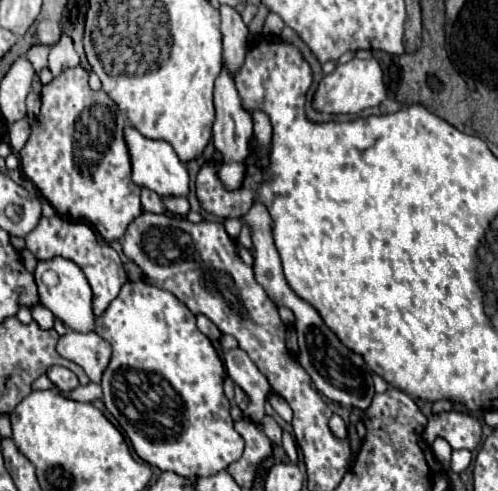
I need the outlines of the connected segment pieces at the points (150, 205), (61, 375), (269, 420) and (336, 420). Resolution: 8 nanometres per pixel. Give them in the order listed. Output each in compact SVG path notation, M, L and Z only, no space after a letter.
M141 187L141 205L145 211L151 211L151 213L165 213L165 207L161 203L161 197L147 189L147 187Z
M49 367L45 375L49 377L49 381L51 381L61 393L69 393L69 391L73 391L75 387L79 387L79 381L77 381L75 373L69 371L69 369L65 369L65 367Z
M265 415L260 423L261 429L265 431L265 435L273 441L273 443L281 443L283 431L277 422L270 416Z
M334 414L333 417L331 417L329 429L331 429L331 433L333 433L337 439L347 437L347 427L345 427L345 423L343 423L343 419L341 419L339 415Z

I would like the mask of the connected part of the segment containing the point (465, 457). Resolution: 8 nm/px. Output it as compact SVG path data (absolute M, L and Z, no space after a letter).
M459 449L459 451L453 451L451 455L451 471L455 473L463 473L471 463L471 451L467 449Z

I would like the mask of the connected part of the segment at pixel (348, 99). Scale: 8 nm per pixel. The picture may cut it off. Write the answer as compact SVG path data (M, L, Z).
M351 59L349 63L337 65L331 75L325 75L313 97L313 107L323 113L359 113L367 107L379 105L387 97L383 71L375 59Z

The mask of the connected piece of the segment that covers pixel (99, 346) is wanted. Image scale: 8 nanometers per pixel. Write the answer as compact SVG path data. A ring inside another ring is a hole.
M69 331L59 339L57 353L83 367L93 383L101 383L101 375L111 359L111 345L93 331Z

